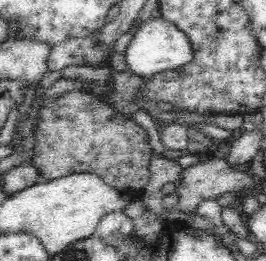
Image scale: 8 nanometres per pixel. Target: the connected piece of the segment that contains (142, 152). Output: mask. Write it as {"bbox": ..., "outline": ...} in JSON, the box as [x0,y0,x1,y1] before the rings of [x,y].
{"bbox":[31,90,152,196],"outline":[[[72,90],[61,95],[53,102],[45,103],[40,110],[41,121],[35,129],[35,140],[31,150],[31,164],[41,173],[43,180],[66,177],[72,174],[95,173],[106,182],[107,186],[119,191],[131,192],[131,196],[140,195],[149,185],[150,158],[152,147],[149,143],[149,132],[126,118],[106,101],[89,95],[85,91]]]}

